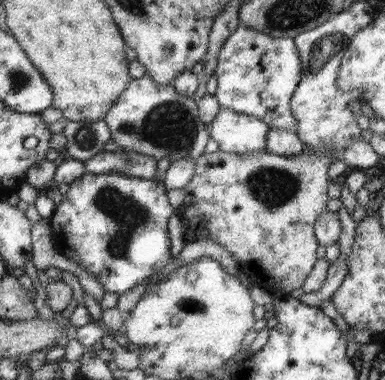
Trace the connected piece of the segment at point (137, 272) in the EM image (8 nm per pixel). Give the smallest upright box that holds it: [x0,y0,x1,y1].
[51,173,176,295]

